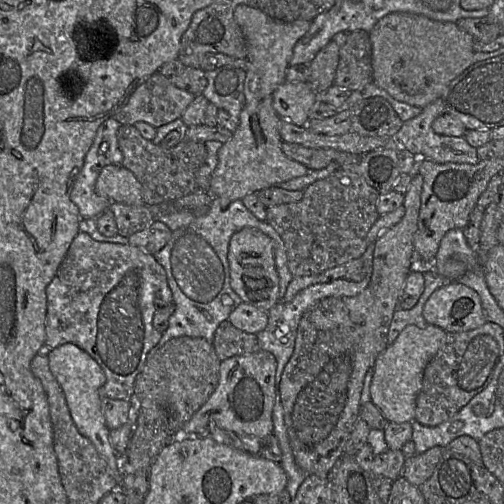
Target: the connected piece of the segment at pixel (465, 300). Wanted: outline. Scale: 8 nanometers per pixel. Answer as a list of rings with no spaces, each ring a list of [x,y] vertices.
[[[458,281],[447,282],[435,291],[425,304],[423,316],[428,324],[438,326],[447,333],[470,331],[487,322],[478,293]]]

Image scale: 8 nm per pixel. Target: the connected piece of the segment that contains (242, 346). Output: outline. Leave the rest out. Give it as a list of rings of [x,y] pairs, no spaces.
[[[224,321],[217,327],[213,347],[221,362],[234,356],[261,350],[256,334],[239,330],[229,321]]]

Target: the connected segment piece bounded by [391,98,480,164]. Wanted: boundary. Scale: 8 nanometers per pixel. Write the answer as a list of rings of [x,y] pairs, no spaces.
[[[439,98],[422,108],[421,113],[408,121],[403,122],[391,145],[396,148],[404,148],[422,160],[429,160],[437,164],[458,163],[476,164],[480,160],[477,148],[472,147],[464,137],[452,137],[436,134],[432,129],[432,123],[436,118],[445,113],[444,100]]]

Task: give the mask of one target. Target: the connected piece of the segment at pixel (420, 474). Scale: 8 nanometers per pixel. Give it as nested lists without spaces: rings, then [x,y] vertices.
[[[434,447],[422,454],[407,457],[402,476],[411,484],[421,487],[433,474],[446,448]]]

